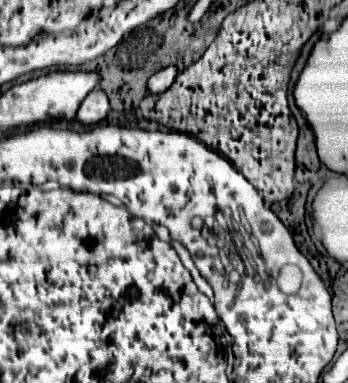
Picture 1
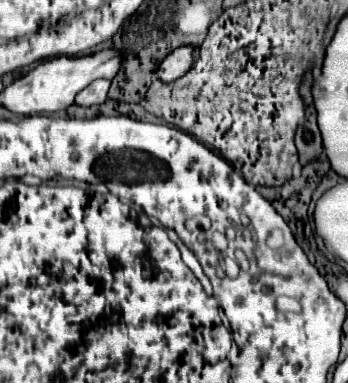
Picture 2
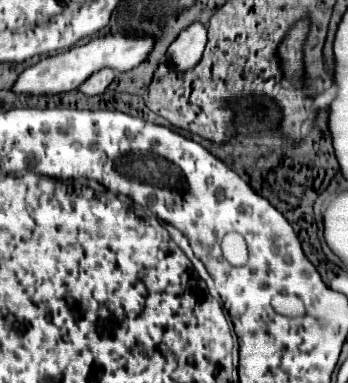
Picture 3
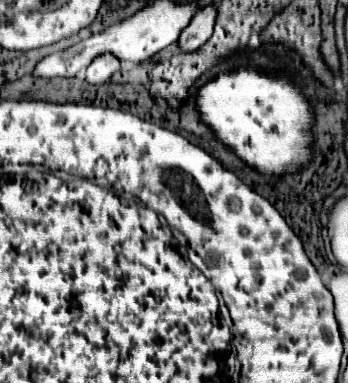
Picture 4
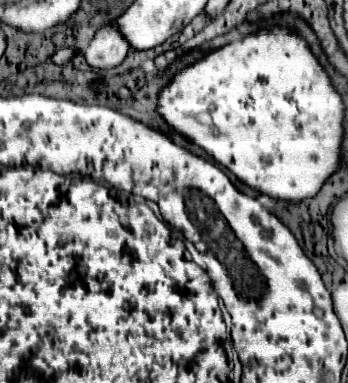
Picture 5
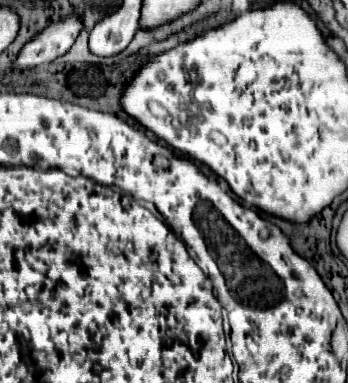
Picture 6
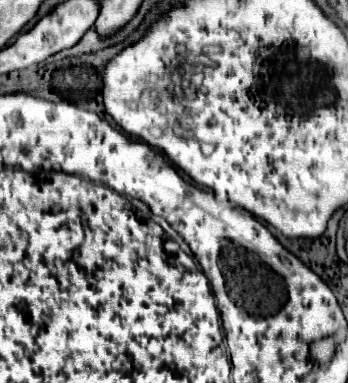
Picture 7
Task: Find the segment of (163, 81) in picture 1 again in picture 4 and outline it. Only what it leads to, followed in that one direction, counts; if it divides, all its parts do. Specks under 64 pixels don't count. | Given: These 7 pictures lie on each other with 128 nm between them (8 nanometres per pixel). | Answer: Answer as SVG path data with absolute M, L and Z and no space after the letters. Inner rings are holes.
M208 4L204 8L200 8L196 12L196 16L192 18L192 22L180 34L180 40L178 40L180 50L190 50L192 52L198 46L202 46L212 36L214 20L216 20L216 4Z

